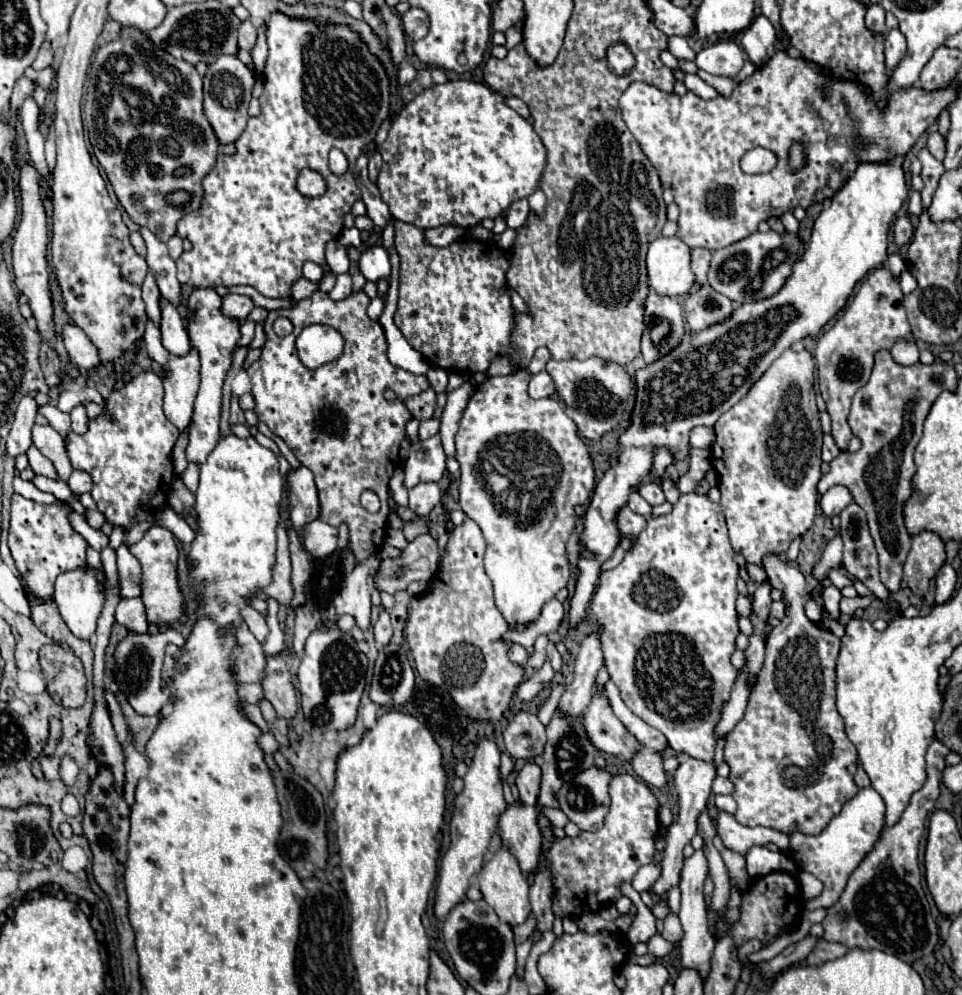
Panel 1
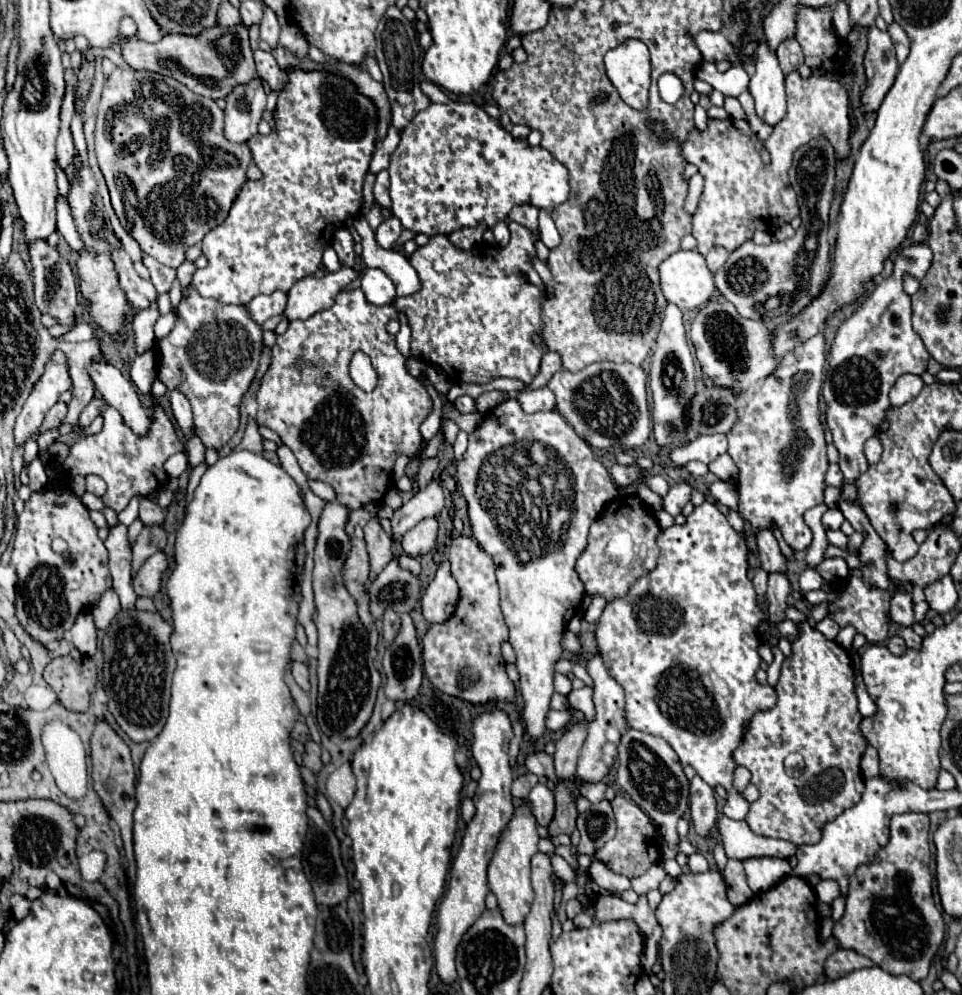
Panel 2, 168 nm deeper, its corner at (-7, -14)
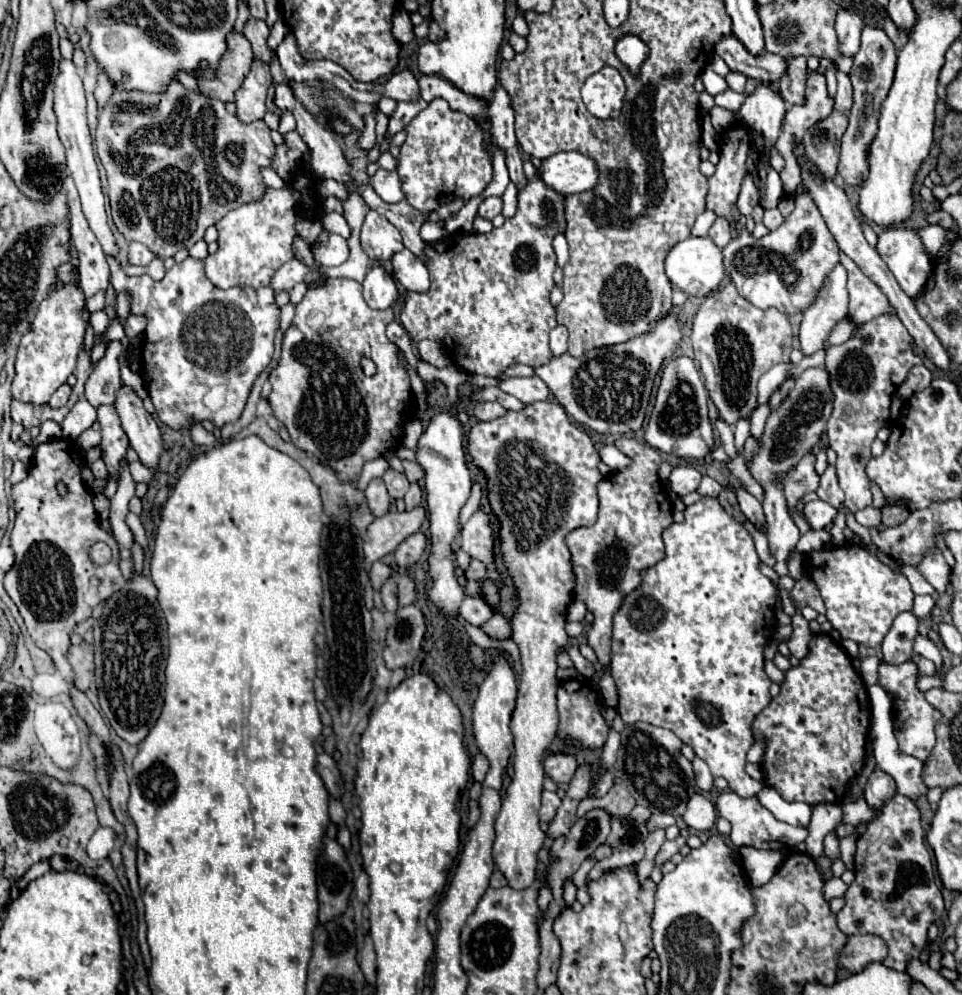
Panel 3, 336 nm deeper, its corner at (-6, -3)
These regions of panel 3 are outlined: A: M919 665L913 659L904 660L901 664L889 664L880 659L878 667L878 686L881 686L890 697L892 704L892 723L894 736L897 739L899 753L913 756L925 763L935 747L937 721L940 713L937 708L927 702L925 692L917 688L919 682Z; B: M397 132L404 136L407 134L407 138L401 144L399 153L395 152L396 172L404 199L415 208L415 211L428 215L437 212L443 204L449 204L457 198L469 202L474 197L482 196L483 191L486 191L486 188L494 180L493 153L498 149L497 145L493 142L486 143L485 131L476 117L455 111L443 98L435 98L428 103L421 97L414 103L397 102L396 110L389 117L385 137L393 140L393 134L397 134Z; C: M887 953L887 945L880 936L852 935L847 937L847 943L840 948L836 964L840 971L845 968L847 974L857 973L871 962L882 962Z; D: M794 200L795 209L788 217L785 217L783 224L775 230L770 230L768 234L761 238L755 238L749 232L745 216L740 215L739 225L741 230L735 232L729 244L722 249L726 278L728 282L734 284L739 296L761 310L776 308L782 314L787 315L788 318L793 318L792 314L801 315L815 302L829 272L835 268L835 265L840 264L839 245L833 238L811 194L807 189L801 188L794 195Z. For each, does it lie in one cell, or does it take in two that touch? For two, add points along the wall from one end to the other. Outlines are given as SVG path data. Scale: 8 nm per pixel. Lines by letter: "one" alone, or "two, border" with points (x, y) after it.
A: one
B: two, border (427, 103), (404, 126), (403, 133)
C: one
D: one

